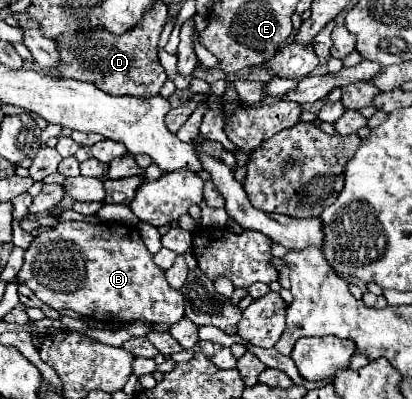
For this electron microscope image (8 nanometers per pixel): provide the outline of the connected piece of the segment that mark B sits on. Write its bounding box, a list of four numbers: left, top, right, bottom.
[17,221,185,325]

